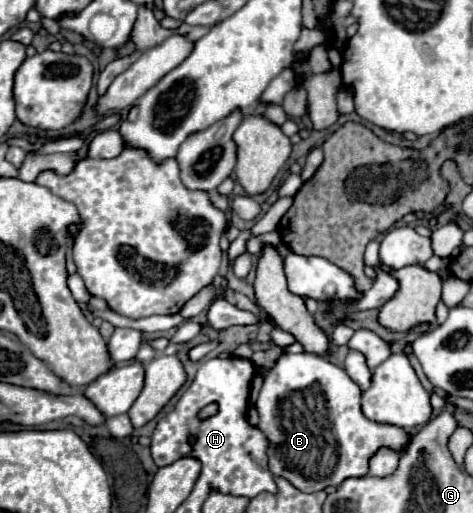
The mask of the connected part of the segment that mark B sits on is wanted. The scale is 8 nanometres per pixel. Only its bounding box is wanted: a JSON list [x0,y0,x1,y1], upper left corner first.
[255,355,409,493]

